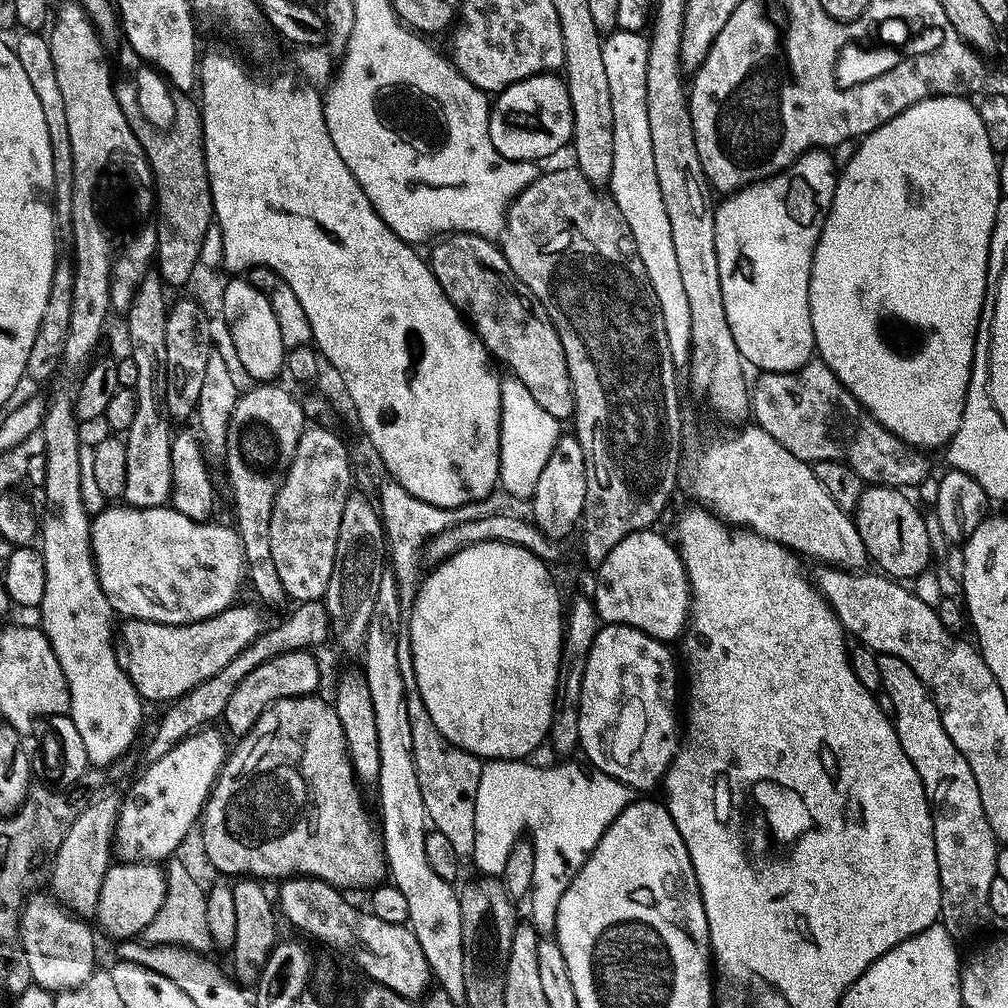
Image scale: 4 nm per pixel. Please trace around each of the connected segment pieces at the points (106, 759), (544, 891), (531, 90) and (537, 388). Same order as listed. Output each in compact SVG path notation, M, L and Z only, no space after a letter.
M60 392L56 397L51 397L48 405L48 413L44 419L44 426L42 429L42 437L48 443L48 450L46 449L46 457L48 459L48 465L46 466L46 482L42 487L42 492L48 495L48 504L52 507L52 513L48 517L43 517L42 520L42 540L44 538L44 545L42 545L42 551L44 554L44 562L46 566L46 598L42 598L39 610L41 612L41 624L40 628L44 633L44 637L50 642L50 646L54 650L54 654L58 658L58 662L62 666L62 674L66 674L66 682L70 686L70 698L72 699L71 718L74 722L74 726L78 726L78 734L82 734L82 743L86 746L86 754L88 755L89 765L93 769L96 768L108 768L111 764L116 764L132 747L136 744L136 739L140 736L140 727L144 724L144 707L146 707L145 701L138 694L138 690L134 686L134 682L130 682L130 678L124 673L124 667L120 664L120 658L118 655L118 644L114 639L114 628L112 632L112 620L114 621L114 613L110 602L106 598L106 594L102 590L100 585L100 579L96 574L96 559L92 557L92 520L90 514L84 508L82 498L82 484L81 475L84 470L82 463L82 451L80 452L80 431L82 431L81 425L76 418L76 409L74 407L74 400L71 395L67 396L66 393Z
M493 760L484 764L482 782L478 786L478 806L476 807L476 841L471 859L476 860L477 873L488 878L503 877L506 862L516 844L521 843L520 832L529 832L530 843L536 861L534 862L534 882L530 893L532 917L530 923L541 938L556 935L556 919L560 909L560 899L570 890L576 875L586 866L594 854L598 842L618 822L621 814L634 802L634 793L630 786L610 778L587 763L560 762L557 768L539 768L536 762L523 760Z
M545 74L510 86L495 97L488 118L494 150L507 160L541 162L573 143L574 106L567 83L559 75Z
M456 234L451 238L444 238L440 245L430 255L430 267L436 275L436 281L442 286L446 298L465 317L481 342L488 348L488 355L497 365L505 364L511 375L534 394L534 402L550 414L550 418L561 422L571 421L576 414L576 398L574 386L570 378L570 366L566 362L566 350L562 350L562 338L558 338L556 327L552 321L545 318L539 311L532 312L533 305L515 296L508 288L496 284L496 276L480 261L480 252L471 244L473 241L467 235Z

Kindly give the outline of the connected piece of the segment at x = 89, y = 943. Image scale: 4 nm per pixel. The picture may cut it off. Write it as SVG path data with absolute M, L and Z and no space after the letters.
M51 895L35 896L25 903L20 913L20 938L30 960L32 983L35 987L57 994L74 991L89 982L98 971L92 924L57 903Z

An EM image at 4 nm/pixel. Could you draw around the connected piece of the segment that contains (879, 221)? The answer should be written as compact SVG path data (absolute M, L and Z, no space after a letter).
M935 96L932 100L910 106L910 110L898 114L898 118L886 126L863 137L859 141L860 149L839 173L832 210L812 259L808 301L819 359L846 386L854 400L913 450L943 449L952 443L958 430L965 427L964 411L968 408L968 387L972 384L972 363L976 360L976 331L980 328L984 299L990 296L988 259L994 256L992 235L1002 199L1000 162L994 146L990 146L990 134L986 134L986 126L982 126L980 109L972 103L971 99L962 96Z

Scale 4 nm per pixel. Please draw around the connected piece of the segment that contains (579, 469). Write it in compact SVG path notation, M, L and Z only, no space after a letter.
M565 435L558 442L550 462L546 462L546 470L542 472L542 478L538 480L536 492L530 501L533 516L531 519L536 527L541 528L551 540L567 541L567 536L575 528L577 531L578 525L583 521L589 483L588 459L580 441L575 435Z

